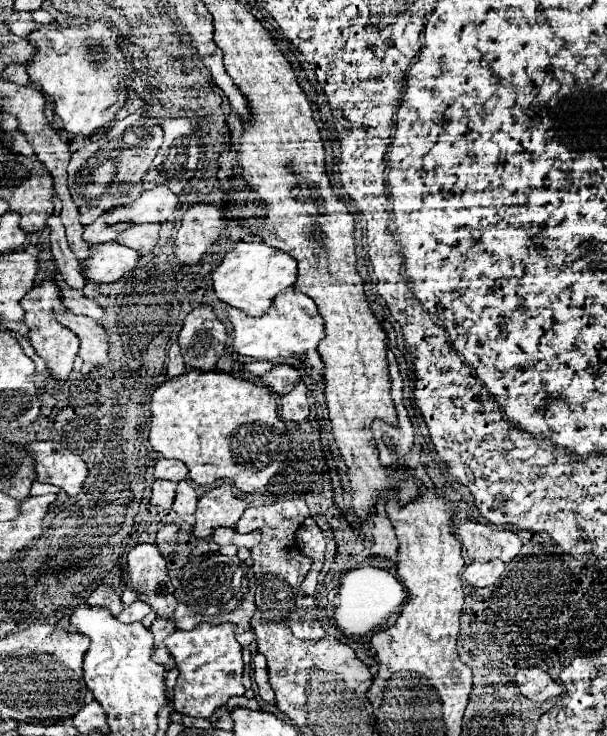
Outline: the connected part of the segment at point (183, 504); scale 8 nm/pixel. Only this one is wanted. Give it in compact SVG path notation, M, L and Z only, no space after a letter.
M180 481L178 491L176 491L176 501L174 501L172 509L180 517L190 519L196 513L196 503L198 503L198 493L194 491L194 487L188 481Z

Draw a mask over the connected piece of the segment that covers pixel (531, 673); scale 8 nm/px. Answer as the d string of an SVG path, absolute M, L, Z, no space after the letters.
M538 667L520 669L514 679L516 679L520 693L536 703L544 703L546 699L562 693L562 687L556 681L552 681L552 677Z

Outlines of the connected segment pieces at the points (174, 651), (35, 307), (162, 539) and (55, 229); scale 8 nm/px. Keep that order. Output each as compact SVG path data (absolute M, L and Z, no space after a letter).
M198 623L190 631L174 631L164 645L176 661L180 671L176 687L174 687L174 711L192 717L210 717L216 707L226 705L226 701L234 695L244 695L242 685L242 647L236 641L234 627L230 623L210 625Z
M46 277L40 285L32 287L24 295L24 299L20 301L20 305L22 305L24 313L26 313L24 315L24 323L30 329L30 343L34 345L36 353L48 363L48 369L50 369L52 377L58 383L66 381L68 375L70 375L70 371L72 371L72 363L74 363L74 359L76 359L76 355L80 351L80 339L78 339L76 333L72 333L68 327L60 325L58 319L56 319L56 315L62 315L62 313L68 311L64 307L64 303L62 303L62 289L58 287L56 279L54 277Z
M164 525L160 531L158 531L158 537L156 537L156 545L160 547L162 555L170 555L176 547L176 535L178 535L178 527L176 525Z
M51 215L47 219L47 225L50 227L50 247L52 247L52 255L56 259L58 271L64 279L64 283L72 289L82 289L86 279L82 275L80 263L78 259L72 255L68 243L66 243L66 235L64 235L64 225L61 223L59 215Z

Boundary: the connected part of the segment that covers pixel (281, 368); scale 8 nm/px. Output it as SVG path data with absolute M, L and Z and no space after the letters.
M274 365L272 371L260 377L260 381L278 395L286 395L300 381L300 373L290 365Z

